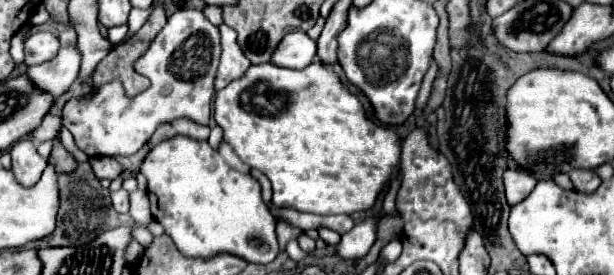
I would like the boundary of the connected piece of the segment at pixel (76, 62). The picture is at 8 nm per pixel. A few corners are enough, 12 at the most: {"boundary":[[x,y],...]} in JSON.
{"boundary":[[60,48],[56,58],[28,66],[26,76],[50,96],[76,80],[80,54]]}

